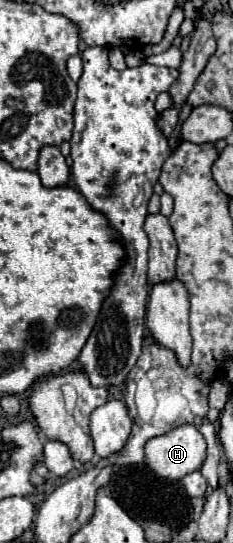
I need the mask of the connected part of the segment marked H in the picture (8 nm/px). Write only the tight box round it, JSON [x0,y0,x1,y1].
[145,425,205,479]

